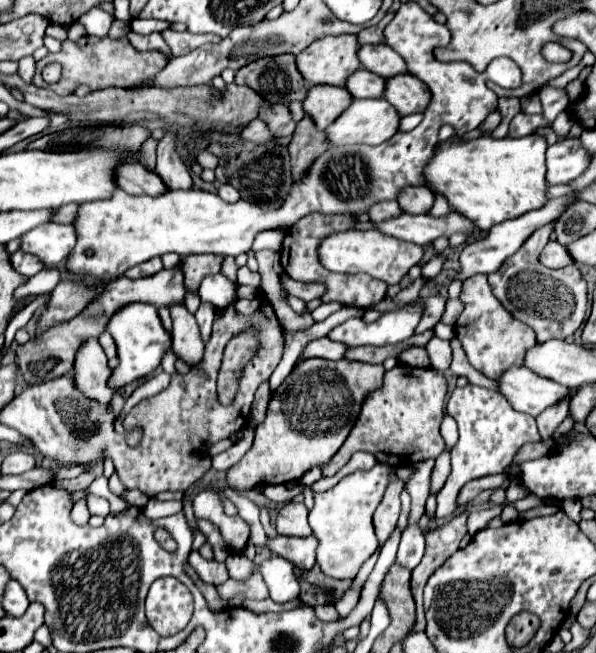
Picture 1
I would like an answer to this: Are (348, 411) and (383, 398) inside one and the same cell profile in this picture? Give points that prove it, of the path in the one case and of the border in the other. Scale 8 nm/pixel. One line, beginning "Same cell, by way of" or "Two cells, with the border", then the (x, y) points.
Two cells, with the border (329, 462), (349, 437), (355, 422), (357, 422), (357, 418), (361, 415), (362, 405), (365, 403), (368, 393), (382, 388), (386, 371)

